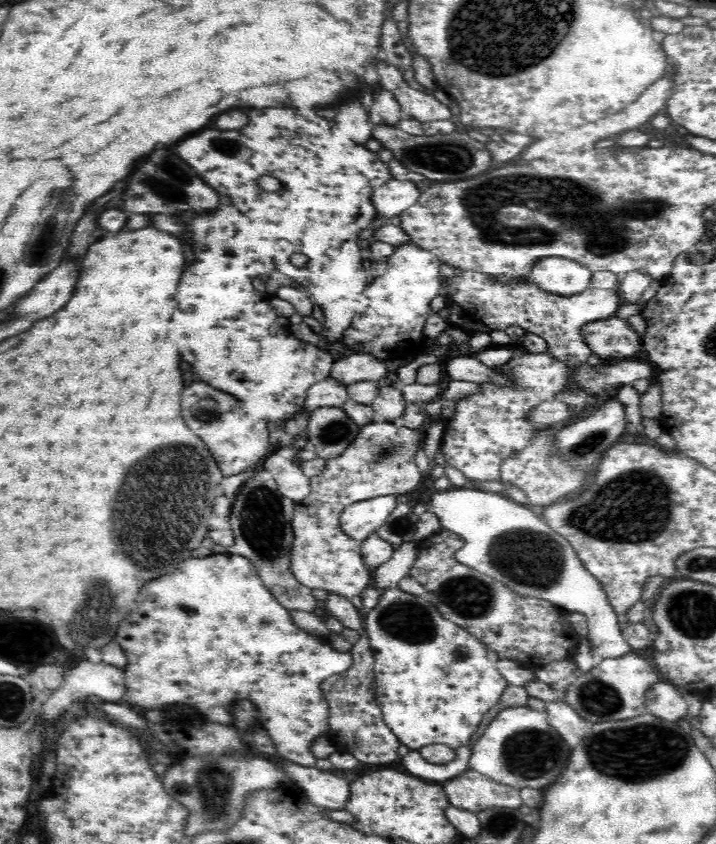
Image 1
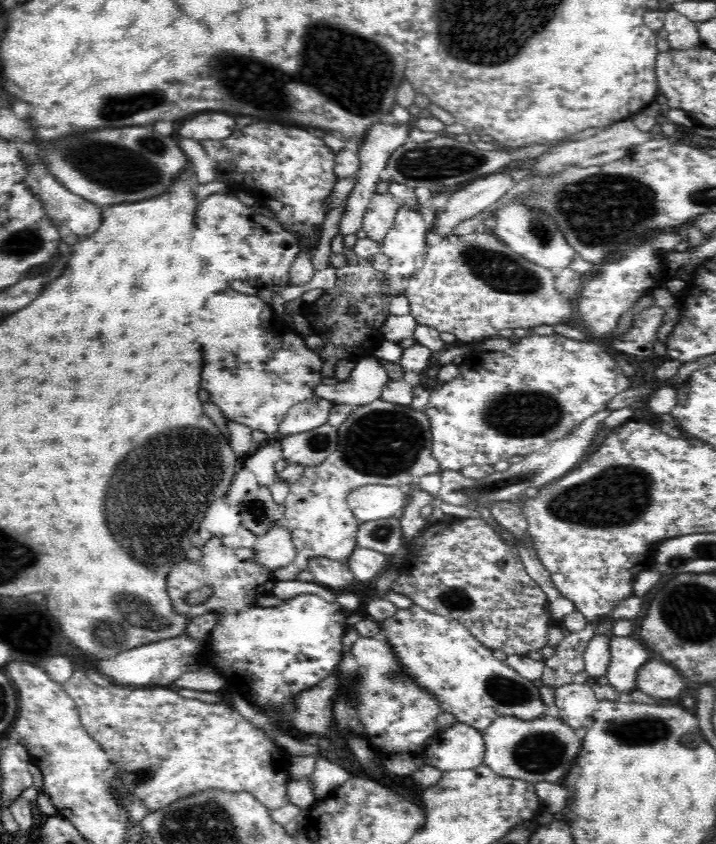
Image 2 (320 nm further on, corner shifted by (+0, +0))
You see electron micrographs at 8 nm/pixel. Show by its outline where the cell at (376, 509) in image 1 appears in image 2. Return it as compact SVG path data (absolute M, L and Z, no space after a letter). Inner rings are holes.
M384 484L364 485L349 492L347 503L360 521L388 518L403 510L409 497L408 489Z

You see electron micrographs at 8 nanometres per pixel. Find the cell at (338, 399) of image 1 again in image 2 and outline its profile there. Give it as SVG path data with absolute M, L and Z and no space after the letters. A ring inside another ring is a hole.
M312 396L295 404L282 420L280 436L282 438L307 432L328 422L328 414L334 406L334 401Z

